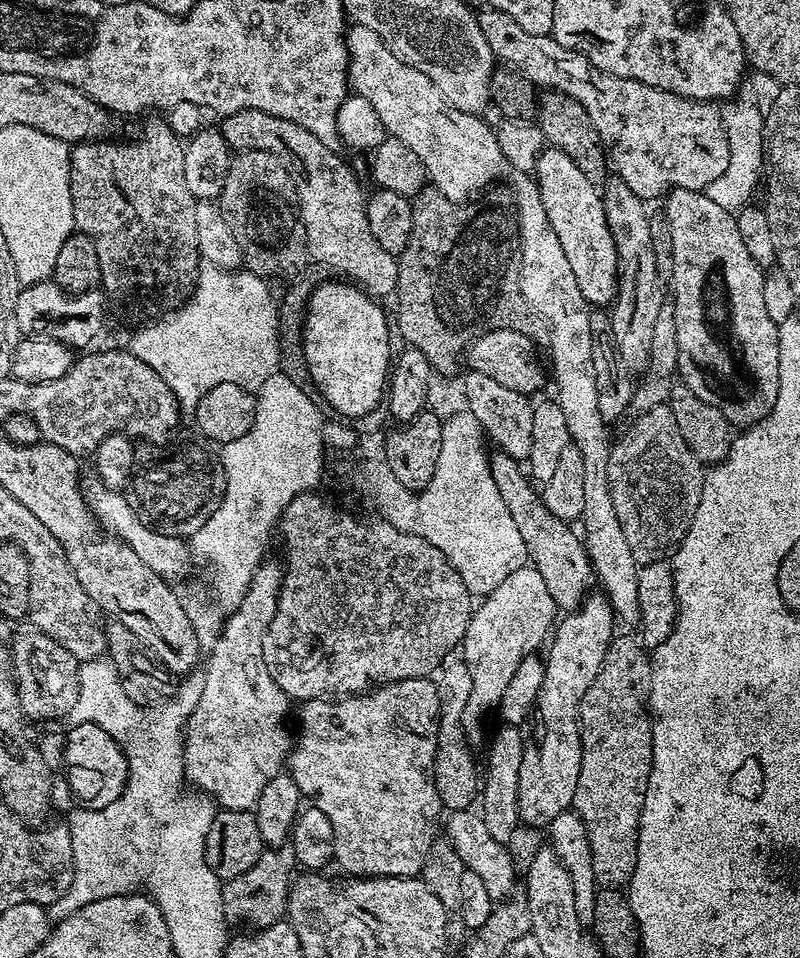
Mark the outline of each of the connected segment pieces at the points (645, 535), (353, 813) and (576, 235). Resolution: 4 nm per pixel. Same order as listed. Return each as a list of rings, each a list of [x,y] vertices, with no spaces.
[[[667,404],[646,410],[631,423],[610,447],[608,485],[610,502],[614,502],[614,514],[618,514],[622,534],[626,534],[630,554],[634,554],[637,565],[643,566],[665,559],[690,530],[702,498],[706,468],[686,446],[686,438],[682,438]]]
[[[431,679],[396,680],[392,684],[379,685],[371,694],[361,694],[340,698],[333,702],[327,700],[305,700],[300,708],[300,736],[295,737],[286,761],[287,775],[298,786],[301,797],[311,807],[322,810],[326,818],[330,818],[330,826],[334,826],[334,864],[342,871],[349,872],[352,878],[371,878],[373,876],[415,876],[419,877],[424,864],[433,855],[432,843],[436,840],[436,827],[441,827],[442,805],[438,798],[438,786],[434,782],[434,762],[438,750],[438,734],[440,733],[440,695],[436,693],[436,685]]]
[[[548,146],[536,159],[534,179],[542,207],[546,210],[546,218],[550,218],[550,226],[554,226],[554,234],[558,234],[558,243],[570,261],[570,270],[574,270],[574,279],[578,282],[578,290],[582,290],[582,298],[590,306],[608,306],[616,299],[616,251],[614,238],[610,234],[610,226],[606,222],[606,210],[601,189],[574,166],[574,162],[562,150]]]

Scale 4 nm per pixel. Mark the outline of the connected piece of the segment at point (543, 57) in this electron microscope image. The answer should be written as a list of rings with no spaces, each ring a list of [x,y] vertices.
[[[485,7],[483,11],[484,13],[479,13],[478,19],[482,34],[486,34],[486,42],[490,42],[492,55],[507,67],[521,72],[541,89],[561,92],[574,98],[574,102],[578,102],[578,106],[582,106],[582,110],[590,114],[590,122],[594,122],[594,130],[598,130],[611,171],[619,180],[626,182],[626,186],[630,186],[630,190],[634,190],[638,198],[645,202],[656,199],[659,201],[673,188],[702,192],[707,190],[710,182],[714,182],[714,178],[719,178],[726,171],[731,159],[730,145],[727,144],[719,103],[703,98],[687,100],[661,88],[646,86],[646,82],[611,76],[598,70],[579,52],[571,52],[569,48],[562,46],[552,35],[529,34],[522,30],[522,26],[518,26],[518,22],[514,22],[514,18],[510,18],[510,14],[502,14],[490,7]]]

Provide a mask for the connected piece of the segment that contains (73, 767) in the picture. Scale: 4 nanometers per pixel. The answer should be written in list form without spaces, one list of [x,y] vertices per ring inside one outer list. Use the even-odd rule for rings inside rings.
[[[90,722],[72,724],[64,737],[64,763],[62,772],[68,775],[68,788],[81,800],[84,808],[102,810],[122,794],[128,781],[128,759],[120,743],[102,726]]]

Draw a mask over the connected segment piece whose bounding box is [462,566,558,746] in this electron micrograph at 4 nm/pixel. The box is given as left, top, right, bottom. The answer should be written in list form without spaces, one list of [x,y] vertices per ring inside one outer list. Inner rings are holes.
[[[531,566],[509,574],[475,605],[470,622],[462,628],[462,663],[470,672],[470,700],[466,702],[464,711],[464,731],[469,745],[477,746],[483,742],[484,712],[498,708],[499,700],[519,664],[527,656],[533,655],[540,643],[543,645],[549,639],[557,620],[558,609],[550,590],[546,590],[546,581]]]

